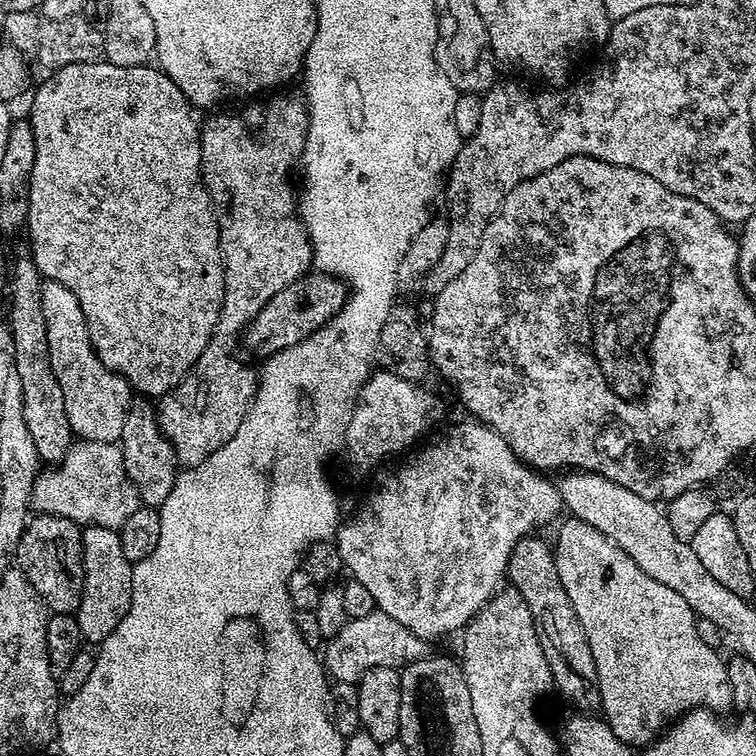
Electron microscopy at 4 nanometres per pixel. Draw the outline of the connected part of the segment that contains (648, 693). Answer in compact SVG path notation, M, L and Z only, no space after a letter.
M568 518L561 526L554 539L554 555L558 578L562 578L562 586L566 586L570 602L574 602L574 614L578 614L582 630L586 630L594 654L603 719L608 721L610 730L618 734L620 741L629 746L647 746L661 735L665 725L685 712L697 708L721 710L733 707L725 661L720 660L719 654L700 637L696 629L698 617L682 594L674 594L670 586L654 582L654 578L639 568L630 554L606 538L606 534L575 518Z

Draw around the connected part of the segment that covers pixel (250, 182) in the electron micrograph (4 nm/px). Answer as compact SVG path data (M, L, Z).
M272 94L267 98L253 99L256 101L253 104L246 105L241 112L217 111L215 114L212 114L217 114L217 116L210 117L205 124L203 121L200 128L200 175L204 177L204 187L208 189L208 196L212 199L212 209L216 212L216 224L220 228L220 254L224 258L224 297L220 303L220 316L216 320L216 325L206 350L202 350L202 354L198 358L198 362L192 367L191 372L180 383L174 385L167 394L159 397L158 403L155 405L156 421L160 424L160 429L164 431L164 437L170 442L177 461L185 469L197 468L202 462L206 462L206 458L210 458L210 454L214 454L214 450L226 446L226 442L230 442L230 438L234 438L234 434L238 434L238 426L242 426L242 422L252 405L252 400L256 397L258 372L255 367L251 368L250 365L243 364L232 351L235 350L236 344L238 348L238 341L241 339L244 329L256 319L256 315L260 313L262 306L266 306L266 302L270 302L270 298L274 298L274 294L278 294L278 290L290 286L313 267L312 243L308 240L308 231L305 230L304 221L300 218L298 196L294 188L292 192L292 163L295 160L297 163L304 151L304 143L308 133L308 106L303 95L276 95L280 94Z

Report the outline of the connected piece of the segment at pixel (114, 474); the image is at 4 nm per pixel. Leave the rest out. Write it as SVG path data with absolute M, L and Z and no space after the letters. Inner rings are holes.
M77 439L59 464L45 467L32 484L33 513L70 518L81 526L93 524L119 530L126 518L141 507L140 495L126 474L119 443Z

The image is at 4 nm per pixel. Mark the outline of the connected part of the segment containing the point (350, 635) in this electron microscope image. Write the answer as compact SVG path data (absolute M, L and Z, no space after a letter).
M379 610L366 614L366 618L348 620L338 630L335 637L327 641L322 652L322 663L327 675L333 681L341 680L347 684L356 684L366 670L374 666L390 666L403 669L406 664L422 660L426 655L426 641L418 638L406 626L398 626L394 618L390 618Z

